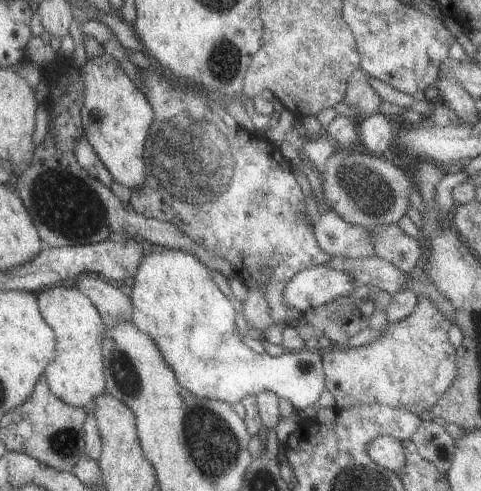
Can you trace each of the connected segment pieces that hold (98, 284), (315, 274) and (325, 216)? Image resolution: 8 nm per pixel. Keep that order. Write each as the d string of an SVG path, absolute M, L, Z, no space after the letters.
M79 274L73 284L95 306L105 328L111 328L117 318L131 320L131 302L129 296L119 292L119 284L107 282L101 276L93 274Z
M319 264L299 272L285 284L283 302L289 308L297 308L305 314L309 308L325 306L327 302L339 300L353 294L355 278L349 272L339 272L327 264Z
M321 210L317 224L313 226L315 240L323 252L343 258L371 258L373 228L361 228L345 222L333 210Z

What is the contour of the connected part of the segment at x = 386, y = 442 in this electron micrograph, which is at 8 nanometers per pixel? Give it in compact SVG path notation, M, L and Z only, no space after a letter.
M377 436L367 444L369 458L391 472L397 472L405 464L405 452L401 446L401 440L395 440L391 436Z

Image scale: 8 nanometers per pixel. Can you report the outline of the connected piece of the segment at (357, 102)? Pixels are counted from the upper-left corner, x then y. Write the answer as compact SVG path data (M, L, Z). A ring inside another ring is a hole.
M357 68L347 80L347 90L343 98L343 104L353 104L361 112L361 116L377 114L377 106L381 102L381 98L367 84L367 78L369 76Z

